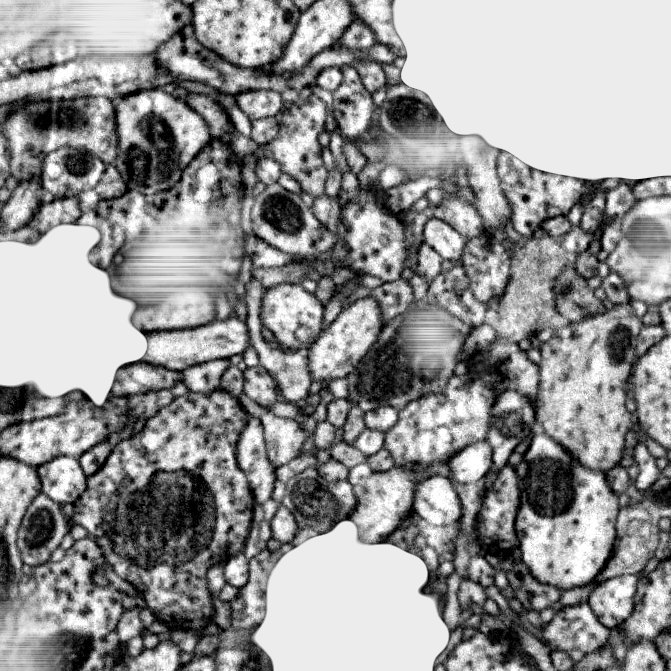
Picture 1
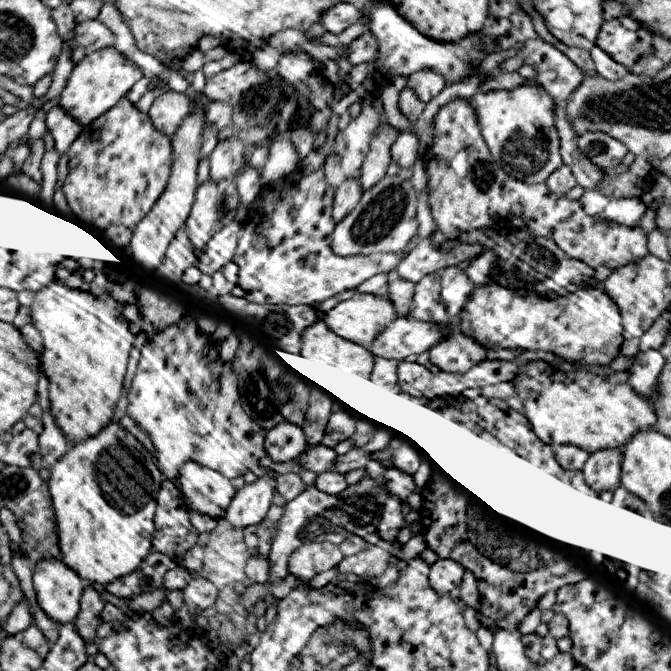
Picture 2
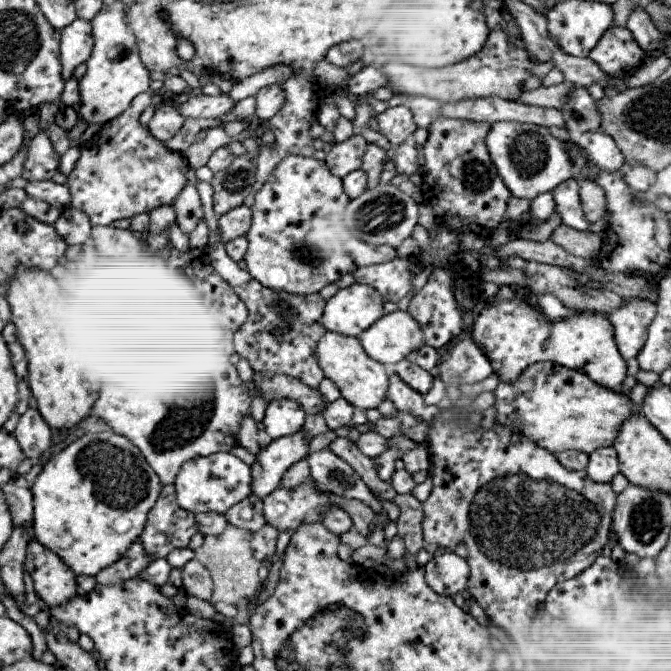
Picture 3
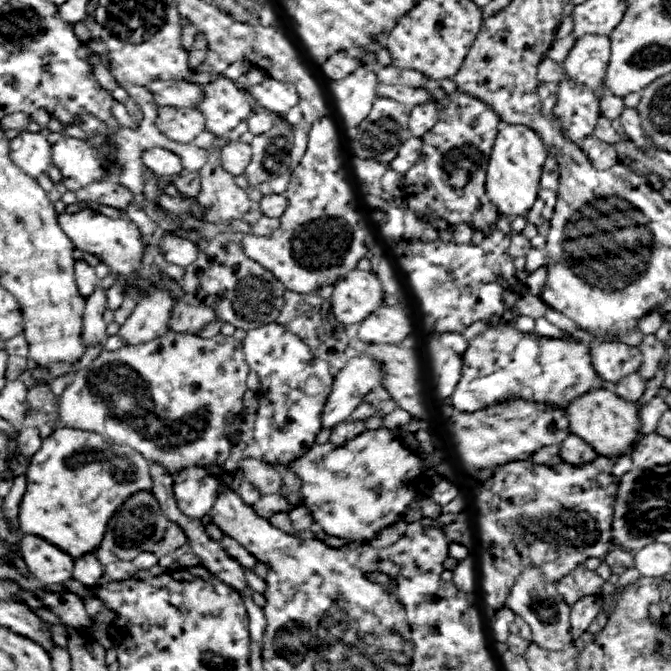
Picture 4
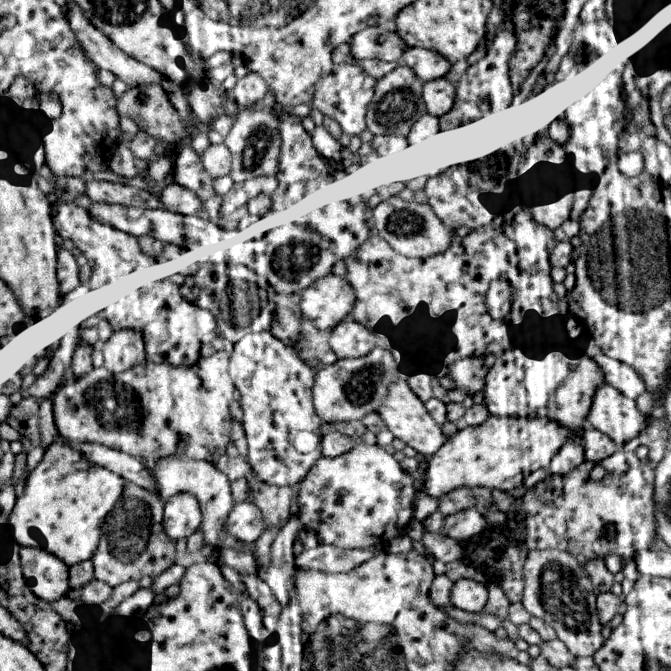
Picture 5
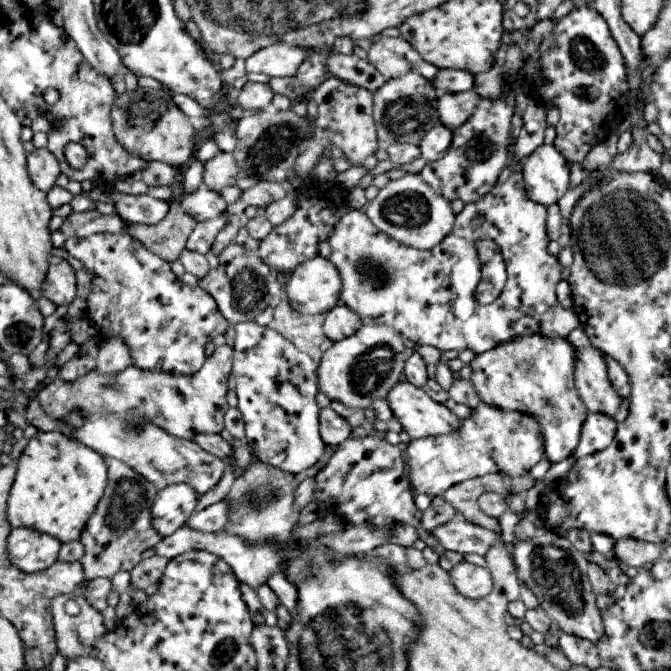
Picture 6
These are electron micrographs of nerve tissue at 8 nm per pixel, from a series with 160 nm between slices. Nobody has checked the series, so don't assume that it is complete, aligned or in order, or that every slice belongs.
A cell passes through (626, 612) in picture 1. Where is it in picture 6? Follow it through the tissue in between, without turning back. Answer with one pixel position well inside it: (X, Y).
(31, 551)

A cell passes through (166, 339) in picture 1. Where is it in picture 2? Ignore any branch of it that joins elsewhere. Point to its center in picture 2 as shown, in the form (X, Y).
(364, 320)

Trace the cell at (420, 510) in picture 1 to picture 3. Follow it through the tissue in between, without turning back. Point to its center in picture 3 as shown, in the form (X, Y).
(266, 471)

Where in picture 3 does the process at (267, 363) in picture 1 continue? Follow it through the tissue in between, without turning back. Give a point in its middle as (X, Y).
(403, 399)

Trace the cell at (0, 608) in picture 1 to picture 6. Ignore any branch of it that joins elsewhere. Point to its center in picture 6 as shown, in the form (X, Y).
(591, 379)

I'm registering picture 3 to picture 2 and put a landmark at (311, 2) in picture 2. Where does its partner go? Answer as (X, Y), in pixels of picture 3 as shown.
(302, 32)

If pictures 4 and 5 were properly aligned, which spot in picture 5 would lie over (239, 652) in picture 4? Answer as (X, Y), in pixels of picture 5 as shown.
(236, 668)

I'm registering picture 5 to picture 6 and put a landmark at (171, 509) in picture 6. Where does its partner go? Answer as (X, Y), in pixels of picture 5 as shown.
(177, 520)

